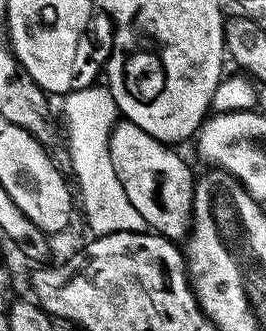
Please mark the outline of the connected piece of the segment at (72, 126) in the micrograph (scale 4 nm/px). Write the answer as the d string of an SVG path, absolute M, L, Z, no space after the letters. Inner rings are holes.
M95 84L61 95L62 122L64 136L70 140L70 166L74 169L74 178L78 181L76 192L82 196L82 208L86 212L86 222L90 225L90 234L111 234L112 232L136 232L147 229L144 216L132 208L112 168L110 151L110 133L114 131L115 122L119 121L118 105L112 96L109 86ZM66 125L66 130L65 126Z

